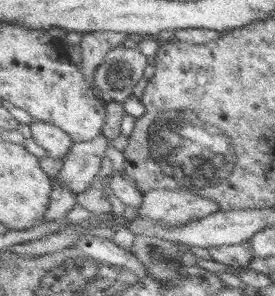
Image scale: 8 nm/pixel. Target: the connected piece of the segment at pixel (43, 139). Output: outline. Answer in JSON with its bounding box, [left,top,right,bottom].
[31,121,76,159]

